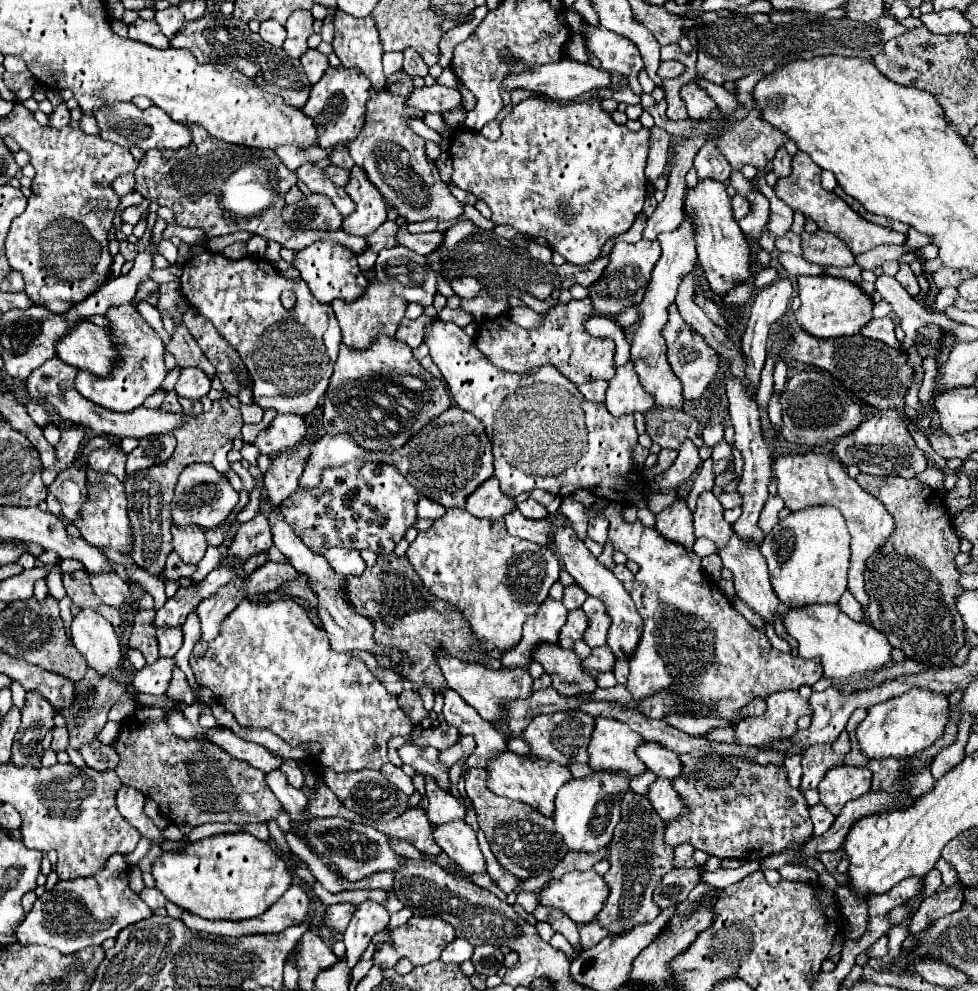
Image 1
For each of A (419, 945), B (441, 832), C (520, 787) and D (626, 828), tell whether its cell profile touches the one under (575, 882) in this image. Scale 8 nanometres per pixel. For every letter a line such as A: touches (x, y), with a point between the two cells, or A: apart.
A: apart
B: apart
C: apart
D: touches (605, 899)

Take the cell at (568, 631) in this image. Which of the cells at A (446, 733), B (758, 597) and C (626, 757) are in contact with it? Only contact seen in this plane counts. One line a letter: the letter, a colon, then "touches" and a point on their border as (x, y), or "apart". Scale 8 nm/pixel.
A: apart
B: apart
C: apart

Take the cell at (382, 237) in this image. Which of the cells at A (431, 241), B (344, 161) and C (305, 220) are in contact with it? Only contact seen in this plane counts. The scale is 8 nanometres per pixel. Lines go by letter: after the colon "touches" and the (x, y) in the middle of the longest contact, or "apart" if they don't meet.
A: touches (397, 235)
B: apart
C: apart

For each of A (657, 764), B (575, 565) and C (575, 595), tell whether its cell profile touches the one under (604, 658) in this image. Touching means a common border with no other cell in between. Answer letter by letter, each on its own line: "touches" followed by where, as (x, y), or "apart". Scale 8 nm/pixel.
A: apart
B: touches (611, 651)
C: apart

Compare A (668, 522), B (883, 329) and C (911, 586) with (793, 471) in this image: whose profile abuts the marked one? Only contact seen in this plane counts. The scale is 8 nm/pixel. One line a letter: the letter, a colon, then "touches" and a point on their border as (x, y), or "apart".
A: apart
B: apart
C: touches (882, 544)

